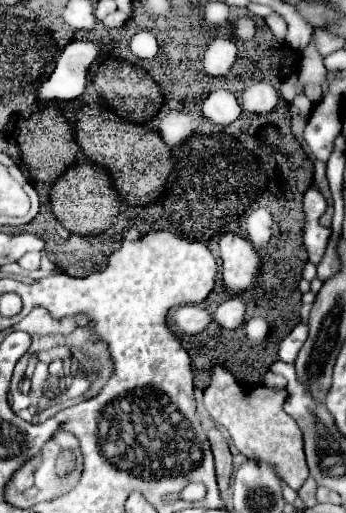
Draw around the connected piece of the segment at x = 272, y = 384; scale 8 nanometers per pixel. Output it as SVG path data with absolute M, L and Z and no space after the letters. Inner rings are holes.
M265 372L265 376L263 376L263 384L269 386L269 388L273 388L273 390L283 390L283 388L287 386L287 380L285 380L283 376L273 374L273 372Z

